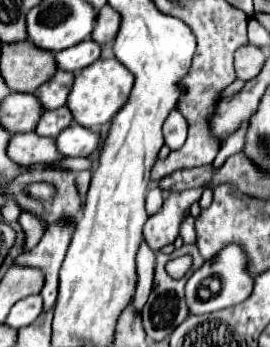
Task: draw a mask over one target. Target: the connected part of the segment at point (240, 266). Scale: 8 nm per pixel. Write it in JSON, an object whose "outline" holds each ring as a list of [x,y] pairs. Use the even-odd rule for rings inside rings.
{"outline":[[[230,243],[224,249],[220,249],[216,257],[206,261],[198,271],[192,273],[192,277],[186,283],[186,303],[190,307],[190,313],[204,315],[204,313],[210,313],[210,311],[218,311],[218,309],[226,309],[226,307],[232,307],[236,303],[242,303],[244,299],[250,297],[252,289],[254,289],[254,277],[248,271],[248,255],[246,255],[246,251],[242,251],[242,245]],[[210,277],[218,277],[222,289],[218,293],[214,293],[212,297],[202,299],[200,291],[204,287],[204,281],[208,281]]]}

